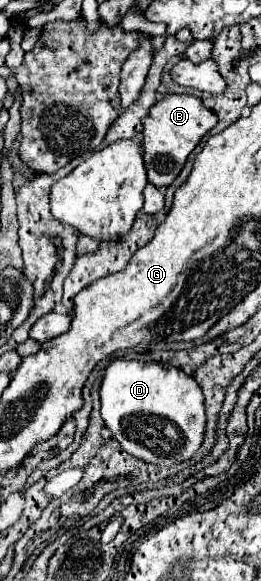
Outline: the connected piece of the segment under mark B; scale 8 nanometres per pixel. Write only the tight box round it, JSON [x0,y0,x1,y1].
[142,94,218,188]

